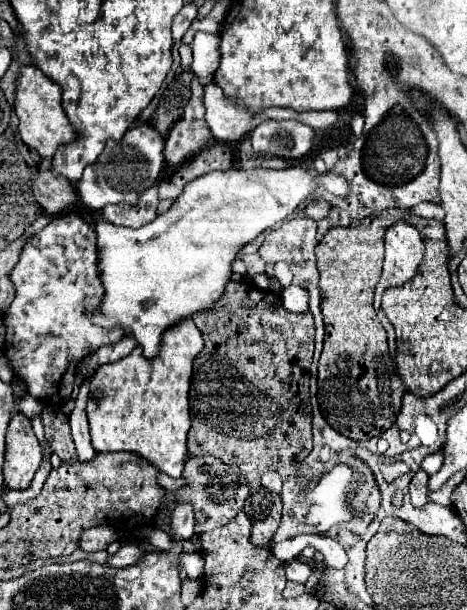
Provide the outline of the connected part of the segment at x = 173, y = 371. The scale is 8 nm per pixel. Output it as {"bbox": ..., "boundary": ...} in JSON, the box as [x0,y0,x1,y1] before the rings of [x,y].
{"bbox":[88,318,204,478],"boundary":[[[182,318],[178,324],[168,328],[162,334],[160,352],[152,360],[143,355],[141,346],[137,346],[126,358],[102,364],[96,368],[96,374],[90,378],[90,396],[88,396],[88,422],[90,422],[90,436],[92,446],[96,452],[116,452],[128,450],[136,452],[146,458],[156,470],[180,478],[184,462],[188,458],[186,452],[186,434],[190,430],[190,406],[188,406],[188,390],[190,390],[190,376],[192,376],[192,360],[202,350],[204,340],[200,330],[194,326],[192,318]]]}

